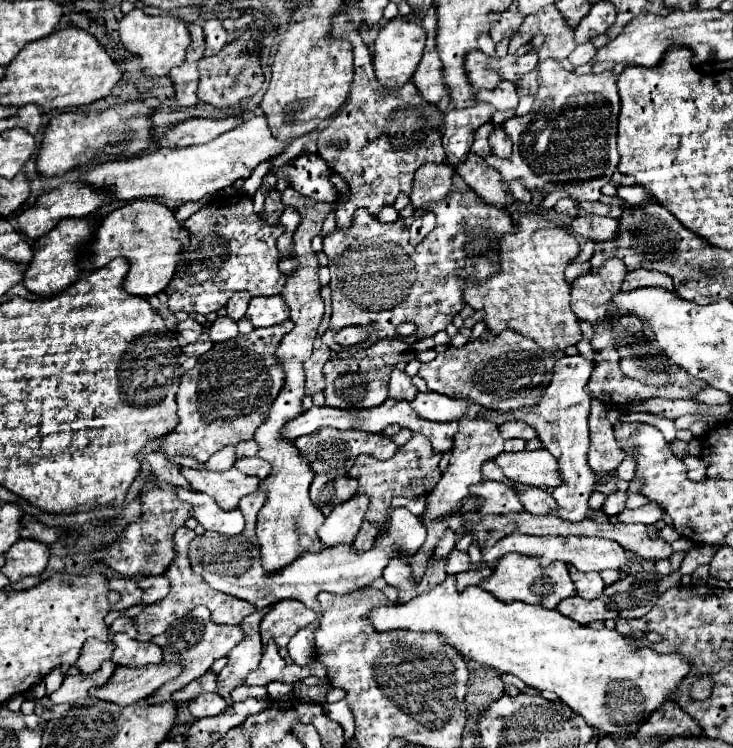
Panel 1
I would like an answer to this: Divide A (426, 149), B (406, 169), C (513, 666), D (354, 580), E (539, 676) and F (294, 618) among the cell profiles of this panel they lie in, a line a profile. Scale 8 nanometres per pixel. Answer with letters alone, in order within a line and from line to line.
A B
C E
D
F

